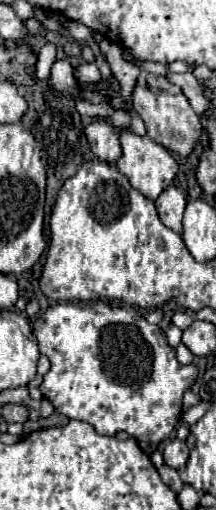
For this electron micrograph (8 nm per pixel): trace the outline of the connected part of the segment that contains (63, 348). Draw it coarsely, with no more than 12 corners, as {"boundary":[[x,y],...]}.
{"boundary":[[125,304],[37,316],[57,412],[143,450],[171,436],[195,364]]}

